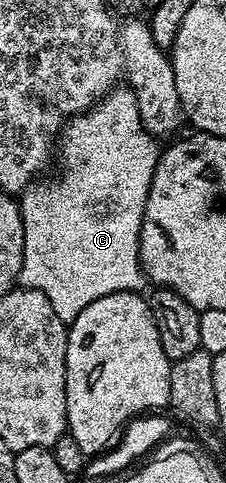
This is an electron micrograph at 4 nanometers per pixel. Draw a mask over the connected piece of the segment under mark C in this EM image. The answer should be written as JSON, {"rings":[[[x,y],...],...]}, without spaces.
{"rings":[[[117,86],[99,104],[93,104],[87,112],[73,116],[64,125],[58,137],[58,160],[60,156],[64,167],[60,177],[33,182],[19,193],[24,223],[19,283],[46,294],[60,320],[72,321],[90,302],[98,302],[98,298],[106,298],[106,294],[140,292],[146,284],[146,273],[140,262],[140,231],[146,198],[162,151],[161,145],[156,144],[159,144],[157,137],[144,131],[136,95],[127,86]]]}

